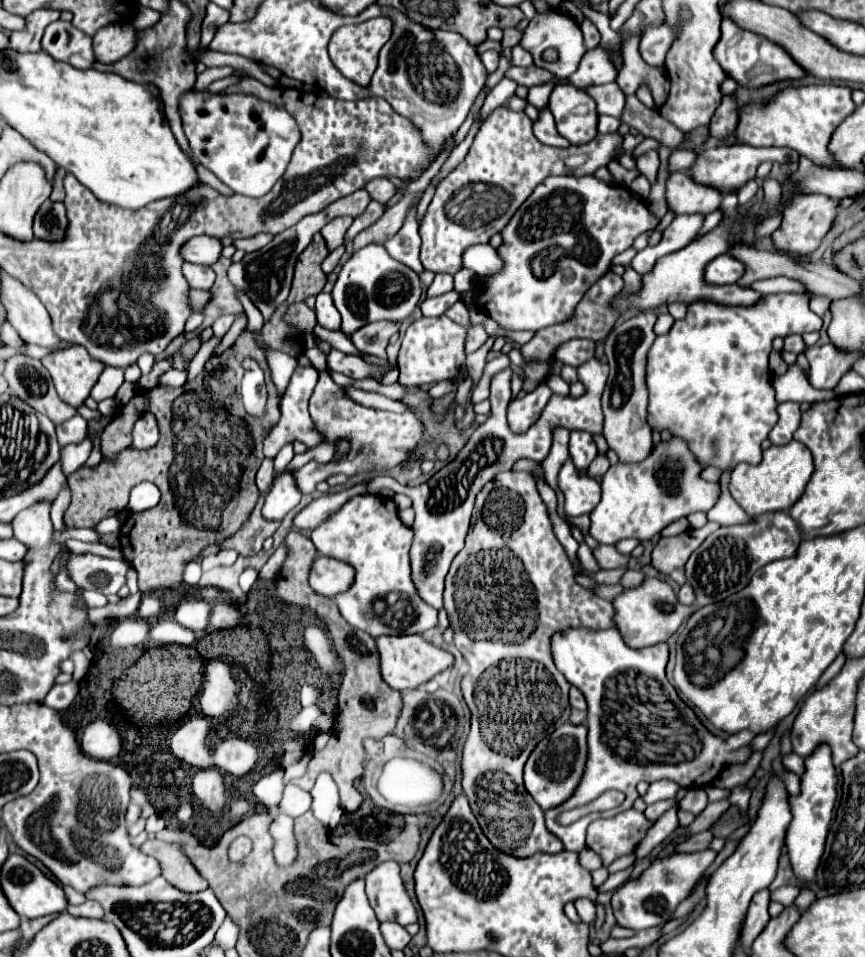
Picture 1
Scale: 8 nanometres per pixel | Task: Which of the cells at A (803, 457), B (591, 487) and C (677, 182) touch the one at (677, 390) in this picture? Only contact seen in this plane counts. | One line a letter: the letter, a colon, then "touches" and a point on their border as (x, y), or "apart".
A: touches (748, 462)
B: apart
C: apart

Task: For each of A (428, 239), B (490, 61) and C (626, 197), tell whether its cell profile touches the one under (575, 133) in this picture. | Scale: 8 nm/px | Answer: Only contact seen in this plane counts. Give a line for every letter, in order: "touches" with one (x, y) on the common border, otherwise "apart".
A: touches (586, 142)
B: apart
C: apart

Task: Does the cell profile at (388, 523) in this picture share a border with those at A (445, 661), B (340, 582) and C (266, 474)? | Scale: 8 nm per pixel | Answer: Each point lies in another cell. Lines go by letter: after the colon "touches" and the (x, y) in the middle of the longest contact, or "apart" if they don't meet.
A: touches (392, 634)
B: touches (347, 564)
C: apart

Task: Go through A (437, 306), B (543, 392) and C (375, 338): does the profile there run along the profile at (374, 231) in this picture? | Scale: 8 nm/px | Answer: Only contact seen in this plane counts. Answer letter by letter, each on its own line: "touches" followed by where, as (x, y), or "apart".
A: apart
B: apart
C: apart

